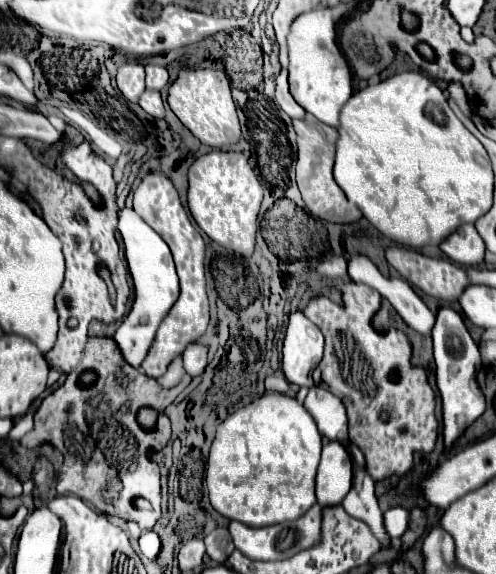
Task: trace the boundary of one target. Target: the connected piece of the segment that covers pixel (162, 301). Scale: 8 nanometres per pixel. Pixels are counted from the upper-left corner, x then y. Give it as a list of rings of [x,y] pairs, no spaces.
[[[126,203],[126,207],[120,211],[118,229],[120,229],[122,239],[124,239],[126,261],[128,261],[128,269],[130,269],[132,283],[134,283],[134,303],[132,303],[130,313],[118,325],[112,339],[120,347],[120,353],[124,355],[124,359],[132,367],[140,369],[142,361],[148,355],[148,347],[152,345],[152,339],[156,335],[160,321],[164,319],[164,315],[168,315],[170,307],[178,299],[178,293],[180,293],[178,275],[176,275],[172,253],[170,253],[168,245],[164,243],[164,239],[160,239],[160,235],[156,231],[152,231],[150,225],[146,225],[142,221],[140,215],[134,213],[130,203]]]

